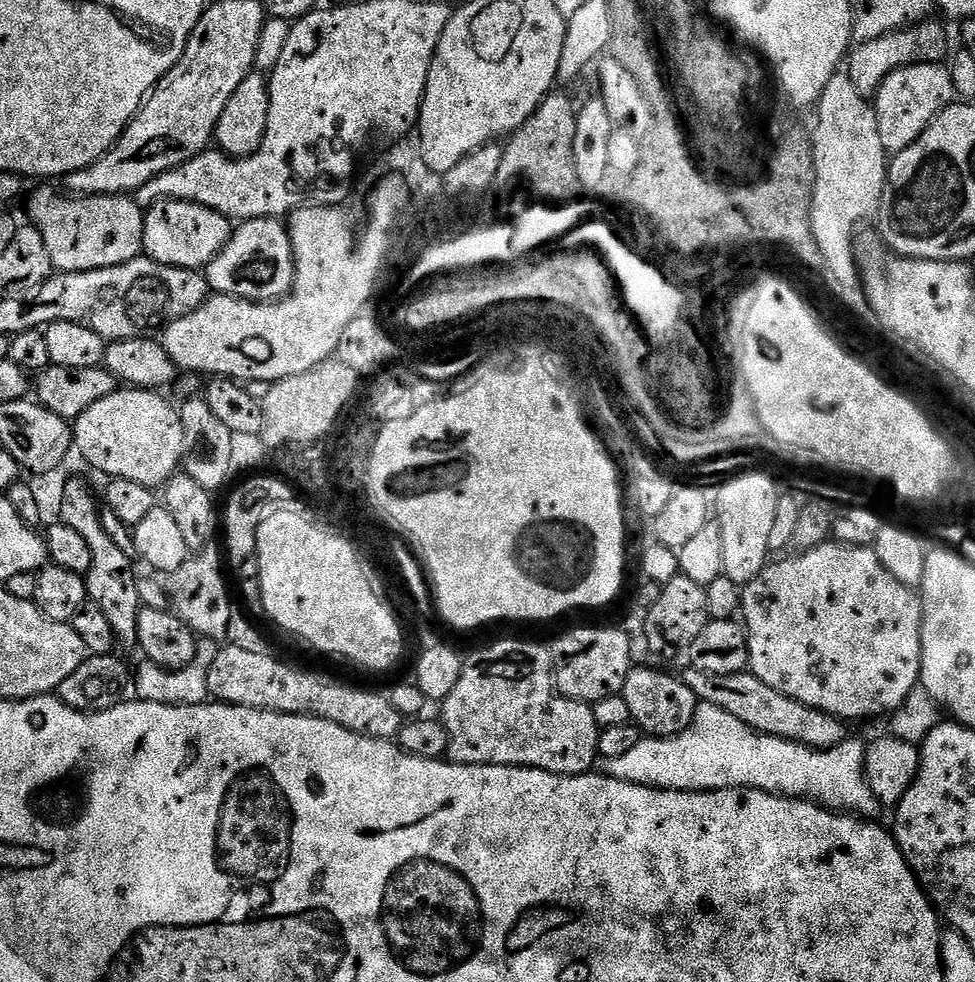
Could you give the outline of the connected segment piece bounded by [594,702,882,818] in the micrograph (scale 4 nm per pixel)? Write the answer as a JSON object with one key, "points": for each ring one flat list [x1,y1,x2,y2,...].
{"points":[[697,703,696,717,684,732,677,736,641,738,623,758,606,758,597,755,595,771,601,776,613,776,631,784,647,788,668,788,671,792,713,792,719,788,757,788,763,792,775,792,778,796,811,800,829,810,841,814,855,814,860,818,876,818,882,812,878,798,870,790,868,769,865,768,868,749,865,741,846,738,833,748,811,748,793,740,767,736,756,732,746,722,738,722,734,714,726,714,713,704]]}

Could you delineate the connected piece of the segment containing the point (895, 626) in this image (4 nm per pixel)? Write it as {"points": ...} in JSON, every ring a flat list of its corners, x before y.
{"points":[[829,542,818,546,809,552,789,555,789,560,780,560,769,563,749,584,742,588,742,623,748,634,748,666,747,671,752,672,766,686,774,686,786,698,794,698,802,702,802,706,810,706,814,710,822,710,831,716,845,722,864,720,867,716,880,716,896,711,902,702,920,684,920,655,922,654,922,622,924,621,924,606,921,597,909,585,898,582,886,566,878,558,875,547,854,546]]}

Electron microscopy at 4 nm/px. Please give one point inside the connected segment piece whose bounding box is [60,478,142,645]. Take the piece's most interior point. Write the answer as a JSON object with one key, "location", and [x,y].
{"location":[111,580]}

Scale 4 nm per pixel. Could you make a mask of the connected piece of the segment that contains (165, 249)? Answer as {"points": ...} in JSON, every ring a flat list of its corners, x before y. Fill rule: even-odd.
{"points":[[163,200,145,211,143,255,166,266,203,270,228,245,233,227,228,217,206,206,185,200]]}

